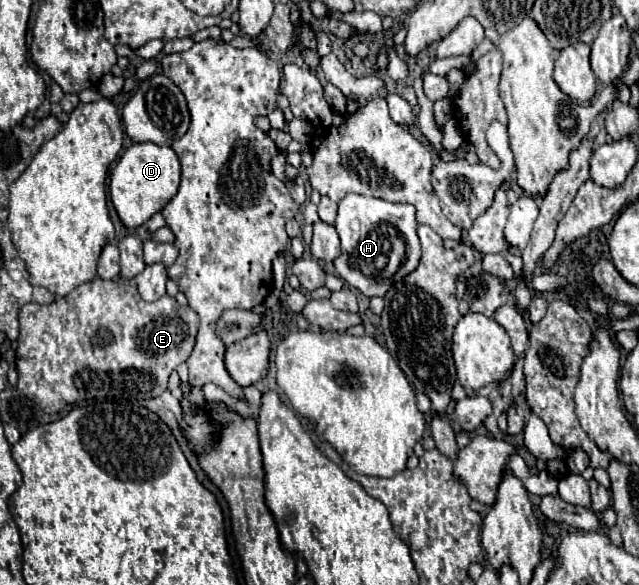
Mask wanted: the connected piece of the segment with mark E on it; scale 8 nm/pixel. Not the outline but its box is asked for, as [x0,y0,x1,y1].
[18,277,198,413]

